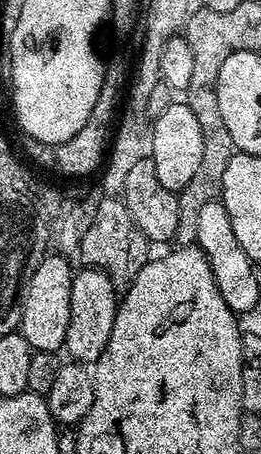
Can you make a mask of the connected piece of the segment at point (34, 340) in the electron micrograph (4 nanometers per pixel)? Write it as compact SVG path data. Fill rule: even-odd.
M47 252L46 258L32 271L26 286L22 288L22 310L20 311L20 323L18 329L28 339L31 349L39 353L57 354L65 346L68 335L68 315L72 311L72 279L76 269L71 258L64 257L60 253Z

